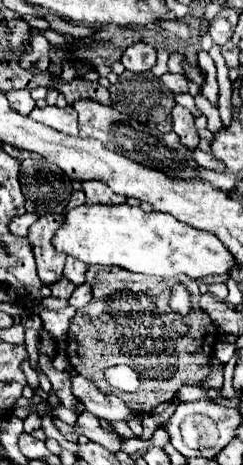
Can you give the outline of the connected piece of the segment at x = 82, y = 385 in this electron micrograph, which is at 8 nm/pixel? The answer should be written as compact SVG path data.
M71 375L69 383L71 393L85 405L79 405L81 411L87 409L95 417L103 417L107 421L129 421L131 417L135 417L135 413L127 409L127 405L119 397L101 393L93 381L87 381L81 375Z

